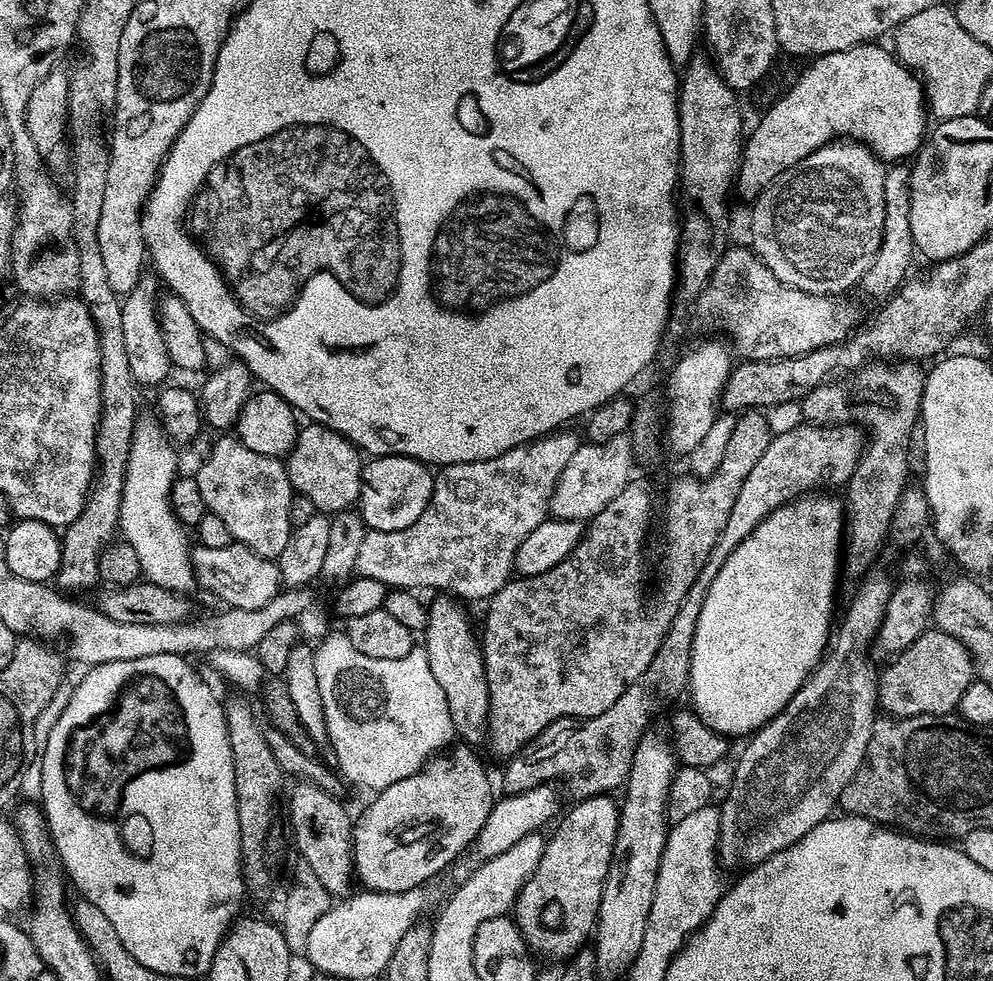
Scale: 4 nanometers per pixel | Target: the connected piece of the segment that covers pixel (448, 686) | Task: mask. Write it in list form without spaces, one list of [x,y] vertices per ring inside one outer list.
[[[440,594],[436,601],[428,604],[428,627],[422,633],[423,647],[428,653],[430,668],[434,678],[438,678],[438,686],[446,694],[446,706],[450,710],[452,726],[457,737],[461,736],[463,743],[476,746],[479,740],[483,741],[488,735],[488,683],[484,669],[484,653],[478,643],[478,636],[472,633],[472,624],[463,612],[461,601],[448,594]]]

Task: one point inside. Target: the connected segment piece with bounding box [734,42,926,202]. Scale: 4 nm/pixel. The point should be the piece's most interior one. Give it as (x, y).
(864, 93)

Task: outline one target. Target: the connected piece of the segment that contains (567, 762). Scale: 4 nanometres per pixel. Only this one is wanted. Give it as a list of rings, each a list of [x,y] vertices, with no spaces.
[[[800,422],[797,428],[788,428],[785,432],[777,431],[770,446],[766,446],[766,454],[762,454],[754,470],[746,474],[746,482],[742,482],[742,490],[738,490],[738,498],[734,498],[734,510],[730,510],[726,530],[722,530],[694,586],[688,588],[686,598],[678,606],[678,614],[674,614],[670,630],[654,662],[650,662],[644,675],[625,690],[622,698],[618,698],[618,702],[614,702],[610,710],[602,710],[602,714],[584,719],[555,720],[543,732],[539,732],[529,744],[525,744],[507,761],[503,791],[508,794],[525,792],[539,784],[552,784],[557,782],[556,780],[572,780],[572,788],[580,798],[612,794],[615,793],[615,788],[623,789],[636,748],[641,738],[649,731],[648,718],[656,704],[656,692],[685,691],[698,614],[702,614],[702,602],[706,598],[710,582],[716,577],[718,570],[722,570],[728,555],[775,508],[781,508],[797,496],[811,493],[815,489],[812,487],[822,483],[824,475],[831,468],[847,469],[855,465],[865,443],[865,433],[852,422],[835,426]]]

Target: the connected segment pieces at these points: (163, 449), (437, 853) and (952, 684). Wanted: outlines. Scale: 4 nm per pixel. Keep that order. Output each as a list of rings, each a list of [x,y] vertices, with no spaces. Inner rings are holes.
[[[137,419],[126,466],[119,531],[122,536],[124,532],[123,539],[138,553],[140,570],[147,583],[188,594],[192,587],[197,587],[198,581],[192,567],[192,548],[184,533],[187,532],[185,525],[172,511],[172,485],[178,479],[176,452],[177,445],[169,440],[155,419]]]
[[[459,746],[453,752],[445,751],[443,754],[437,754],[428,763],[420,769],[419,772],[415,772],[410,778],[402,778],[398,782],[394,782],[390,786],[379,789],[378,795],[380,796],[376,800],[376,805],[373,806],[372,812],[368,812],[364,816],[364,825],[357,827],[354,832],[354,872],[360,880],[364,883],[365,887],[372,889],[376,892],[405,892],[411,888],[418,888],[427,885],[428,879],[431,876],[436,876],[464,847],[471,845],[476,839],[476,835],[482,830],[482,826],[486,822],[486,818],[490,814],[494,803],[494,795],[492,796],[492,788],[488,785],[488,776],[484,773],[482,765],[476,761],[476,756],[471,747]]]
[[[928,628],[921,632],[906,650],[895,655],[894,662],[890,663],[879,673],[877,681],[877,703],[887,715],[900,719],[902,717],[942,716],[953,713],[960,704],[963,692],[969,688],[975,679],[975,664],[969,651],[953,635],[946,634],[937,628]]]

